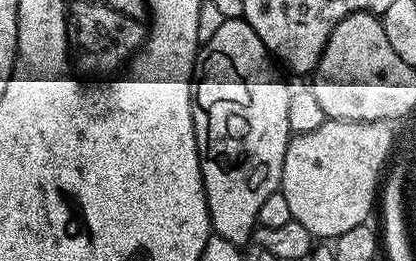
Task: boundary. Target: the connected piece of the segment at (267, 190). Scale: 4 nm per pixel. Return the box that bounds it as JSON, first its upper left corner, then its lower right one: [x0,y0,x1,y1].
[193,18,291,245]

